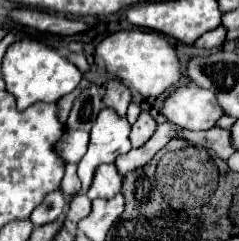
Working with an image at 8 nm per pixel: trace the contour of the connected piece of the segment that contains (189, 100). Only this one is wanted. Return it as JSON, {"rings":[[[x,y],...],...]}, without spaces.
{"rings":[[[196,84],[174,88],[162,104],[162,116],[186,130],[208,130],[222,114],[216,96]]]}

